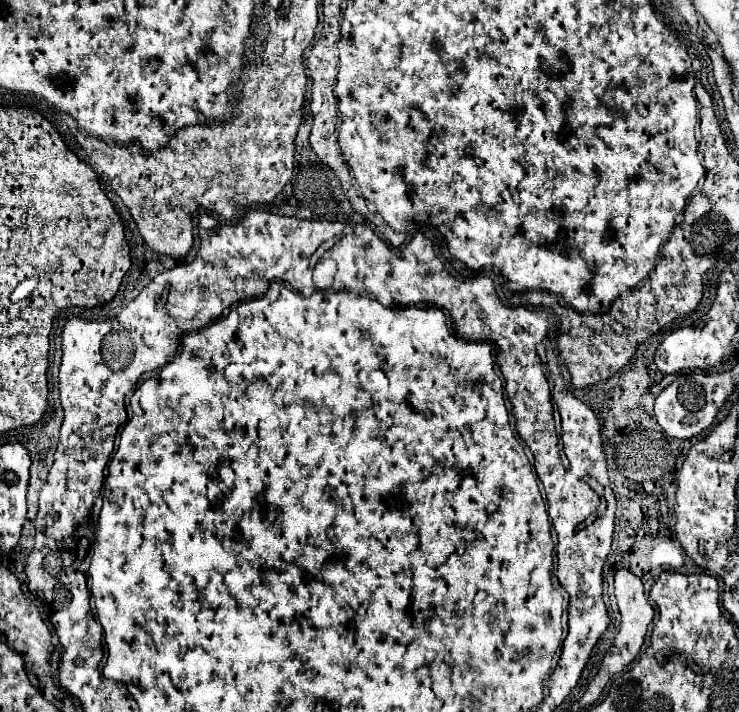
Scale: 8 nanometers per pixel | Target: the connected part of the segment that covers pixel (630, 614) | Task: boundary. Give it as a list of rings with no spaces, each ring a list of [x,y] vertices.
[[[621,569],[615,573],[615,597],[617,597],[617,605],[619,605],[619,611],[621,611],[621,629],[619,633],[615,635],[615,643],[613,647],[609,649],[609,653],[605,655],[603,663],[601,663],[601,669],[599,669],[599,679],[601,679],[601,685],[599,685],[599,693],[603,691],[601,687],[619,671],[623,671],[641,651],[643,647],[643,639],[645,639],[645,633],[647,633],[647,627],[649,623],[653,621],[653,607],[649,605],[645,593],[643,593],[643,583],[637,575],[633,575],[631,571],[627,569]]]

